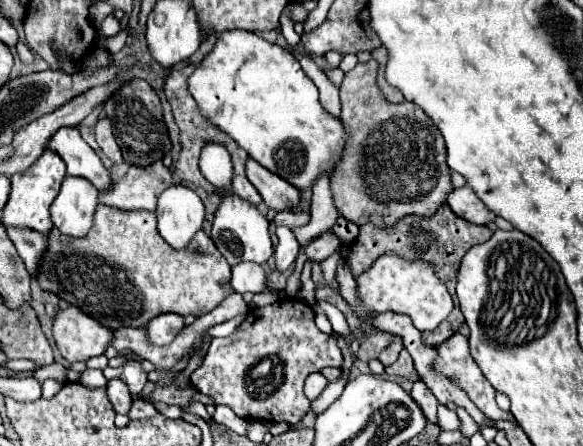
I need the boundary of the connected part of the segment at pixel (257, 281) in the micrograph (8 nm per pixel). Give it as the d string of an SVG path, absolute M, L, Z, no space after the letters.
M239 263L233 267L231 287L237 293L261 293L265 289L265 271L257 263Z

